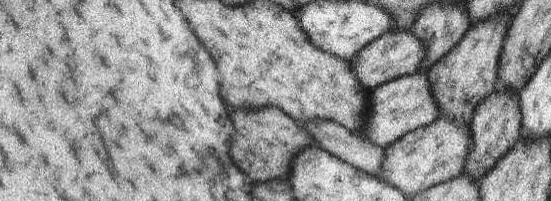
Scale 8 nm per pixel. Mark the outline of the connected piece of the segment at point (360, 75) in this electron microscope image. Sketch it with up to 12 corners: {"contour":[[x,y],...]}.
{"contour":[[395,28],[361,47],[351,73],[369,92],[420,69],[423,43]]}

